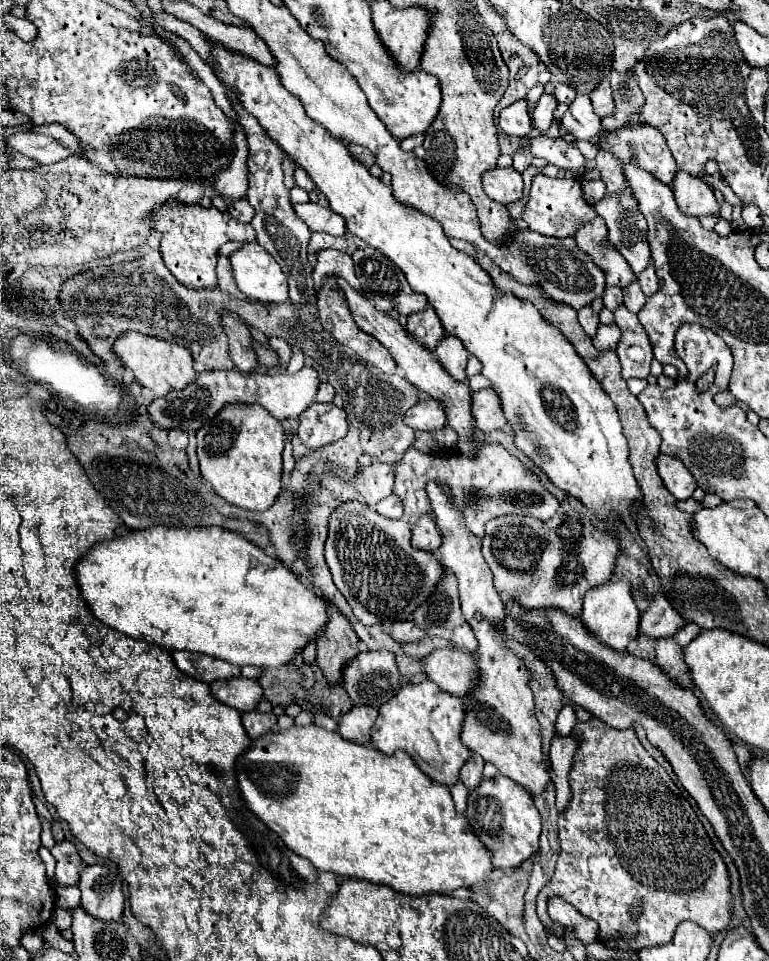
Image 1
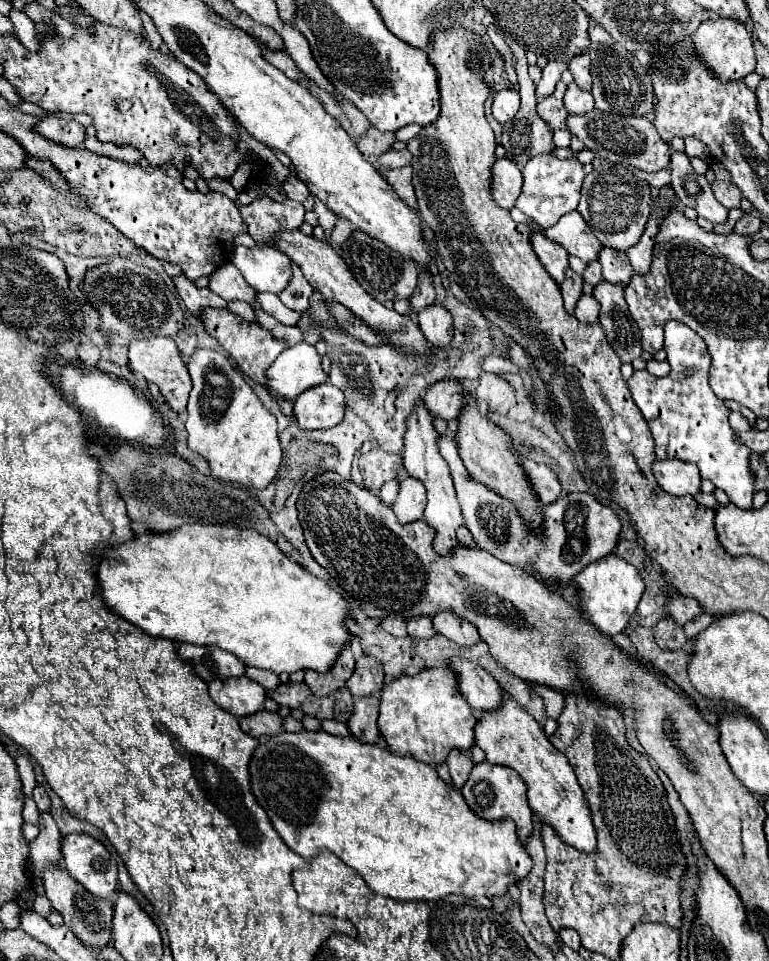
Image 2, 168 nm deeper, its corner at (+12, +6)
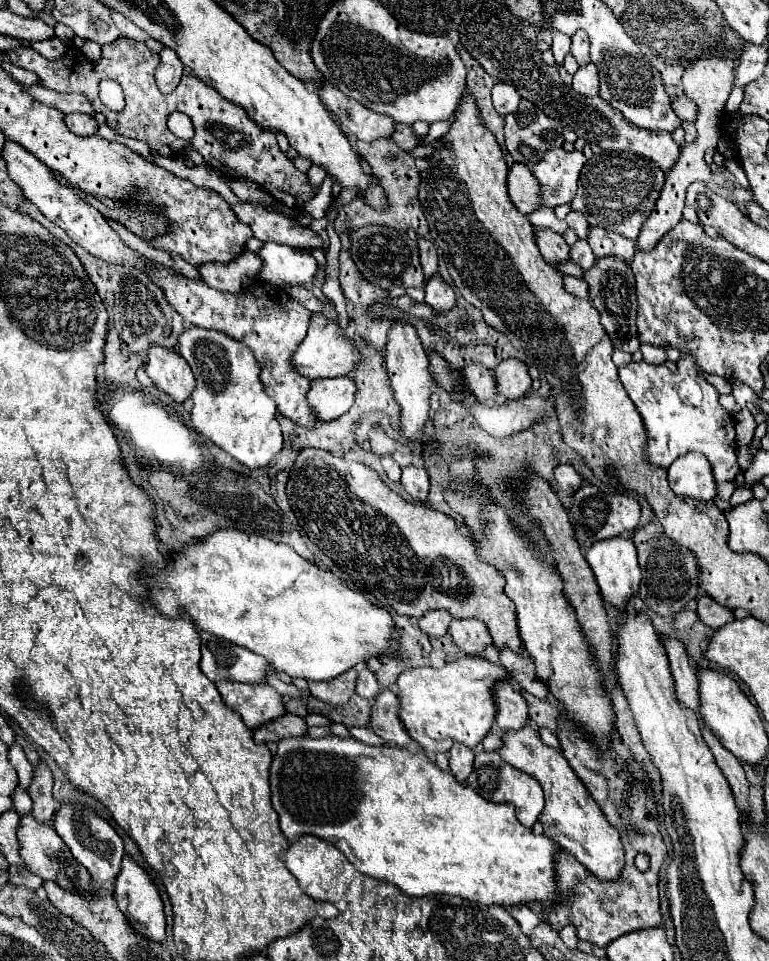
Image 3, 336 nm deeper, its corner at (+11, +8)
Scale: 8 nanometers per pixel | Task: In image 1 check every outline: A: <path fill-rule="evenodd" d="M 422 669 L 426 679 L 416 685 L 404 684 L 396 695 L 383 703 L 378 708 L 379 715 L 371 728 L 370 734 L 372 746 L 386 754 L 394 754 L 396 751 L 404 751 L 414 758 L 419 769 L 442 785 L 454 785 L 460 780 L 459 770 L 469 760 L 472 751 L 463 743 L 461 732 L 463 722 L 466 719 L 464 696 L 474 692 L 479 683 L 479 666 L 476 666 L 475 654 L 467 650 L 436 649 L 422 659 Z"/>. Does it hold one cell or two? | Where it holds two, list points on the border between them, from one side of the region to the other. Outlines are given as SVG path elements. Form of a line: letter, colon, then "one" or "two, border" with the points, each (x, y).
A: two, border (426, 679), (432, 680), (444, 690), (463, 698)

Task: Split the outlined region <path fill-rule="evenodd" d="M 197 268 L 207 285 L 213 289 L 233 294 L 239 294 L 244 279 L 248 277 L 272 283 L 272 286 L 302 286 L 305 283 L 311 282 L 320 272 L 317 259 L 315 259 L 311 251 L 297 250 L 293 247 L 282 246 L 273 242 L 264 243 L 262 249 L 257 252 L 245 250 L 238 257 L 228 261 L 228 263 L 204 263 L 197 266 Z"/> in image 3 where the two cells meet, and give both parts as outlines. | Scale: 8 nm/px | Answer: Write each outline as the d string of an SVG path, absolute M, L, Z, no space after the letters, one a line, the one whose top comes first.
M267 242L257 251L257 256L263 262L258 279L272 283L272 286L302 286L320 272L317 259L308 250Z
M245 250L228 263L211 262L197 266L200 276L213 289L239 294L244 279L258 278L263 262L257 252Z

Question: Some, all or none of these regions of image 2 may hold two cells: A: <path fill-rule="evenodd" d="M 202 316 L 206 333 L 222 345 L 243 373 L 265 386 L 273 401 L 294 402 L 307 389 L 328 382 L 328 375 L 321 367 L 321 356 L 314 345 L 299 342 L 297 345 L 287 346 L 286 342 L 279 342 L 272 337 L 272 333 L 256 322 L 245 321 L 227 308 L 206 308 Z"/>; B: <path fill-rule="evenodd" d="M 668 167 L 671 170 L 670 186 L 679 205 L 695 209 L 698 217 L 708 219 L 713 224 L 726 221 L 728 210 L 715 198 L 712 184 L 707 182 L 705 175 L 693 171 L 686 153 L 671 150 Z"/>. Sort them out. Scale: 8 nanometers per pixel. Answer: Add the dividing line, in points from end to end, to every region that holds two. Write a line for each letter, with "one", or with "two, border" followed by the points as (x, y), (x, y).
A: two, border (288, 348), (285, 348), (266, 369), (265, 385)
B: one

